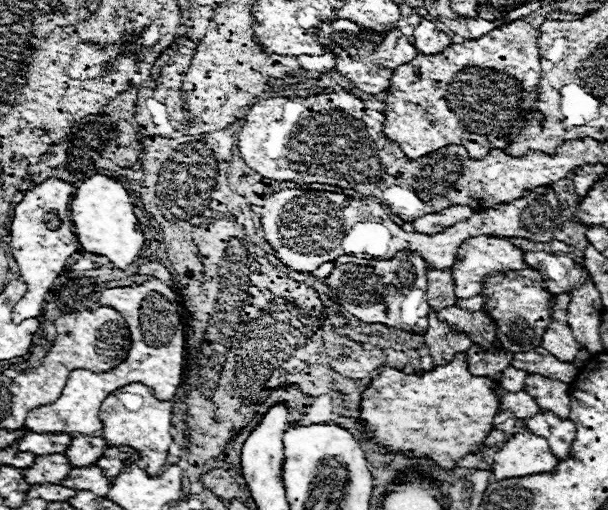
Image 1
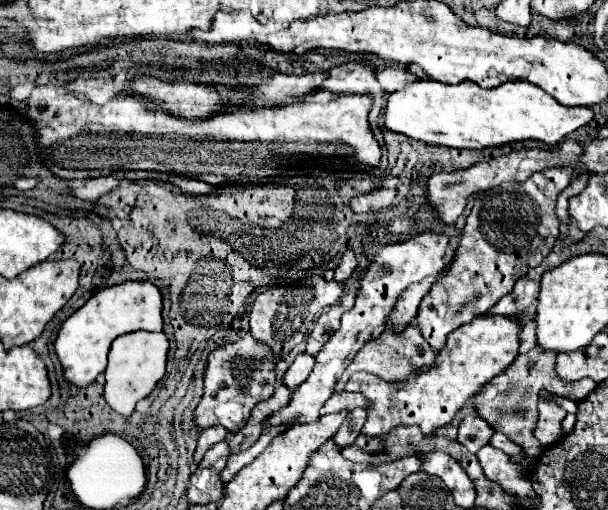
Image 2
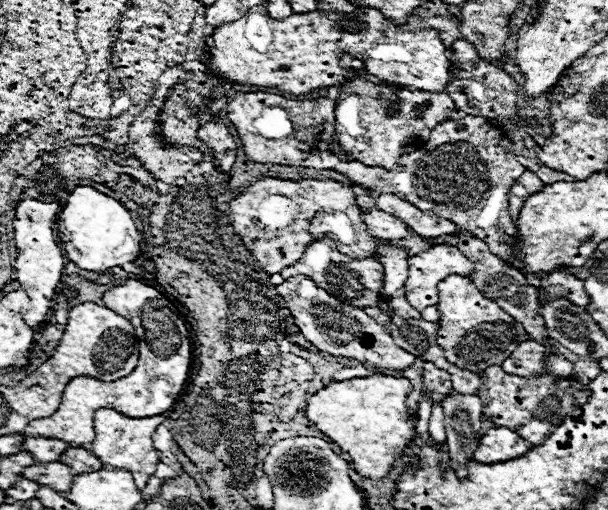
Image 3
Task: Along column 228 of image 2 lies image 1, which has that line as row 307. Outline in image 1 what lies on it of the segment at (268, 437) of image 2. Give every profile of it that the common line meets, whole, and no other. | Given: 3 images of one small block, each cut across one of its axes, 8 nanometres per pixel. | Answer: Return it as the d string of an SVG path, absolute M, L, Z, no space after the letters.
M472 296L468 300L456 300L456 306L462 308L462 310L468 310L468 312L478 312L484 306L484 298L482 296Z

